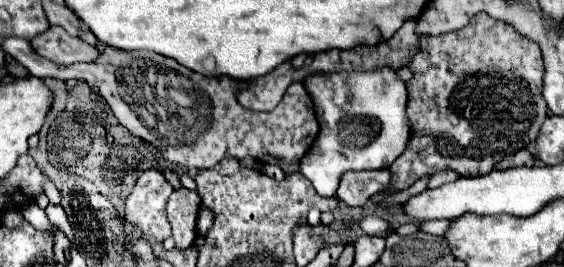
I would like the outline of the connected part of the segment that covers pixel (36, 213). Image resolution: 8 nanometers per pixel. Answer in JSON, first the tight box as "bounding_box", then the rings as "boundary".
{"bounding_box":[23,202,49,230],"boundary":[[[31,202],[23,208],[23,218],[29,220],[31,224],[35,224],[35,228],[39,228],[39,230],[49,228],[49,218],[47,218],[45,210],[41,210],[35,202]]]}

